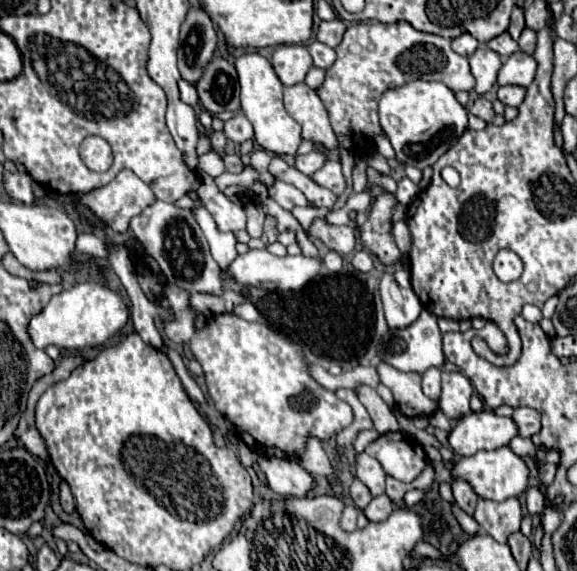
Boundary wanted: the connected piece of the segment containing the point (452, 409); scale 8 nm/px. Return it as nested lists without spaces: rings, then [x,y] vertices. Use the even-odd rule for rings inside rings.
[[[443,371],[441,387],[443,391],[439,397],[439,409],[445,413],[449,421],[457,421],[461,419],[461,415],[467,415],[471,411],[469,397],[473,393],[473,385],[463,373]]]

